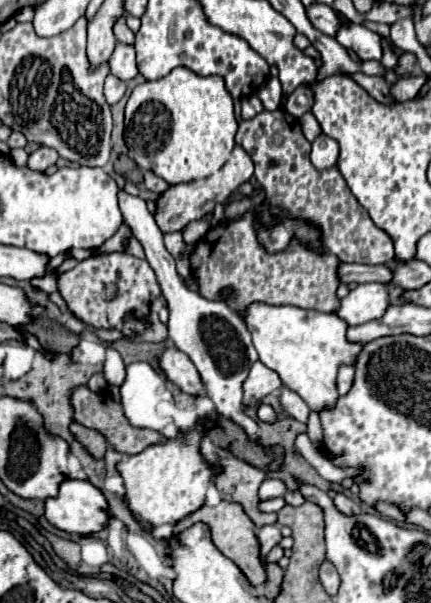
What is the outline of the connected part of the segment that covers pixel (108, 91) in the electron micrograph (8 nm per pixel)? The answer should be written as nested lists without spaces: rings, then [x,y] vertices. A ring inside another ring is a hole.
[[[107,75],[107,79],[105,79],[105,99],[107,99],[107,103],[115,105],[123,95],[125,95],[125,81],[121,81],[113,75]]]

